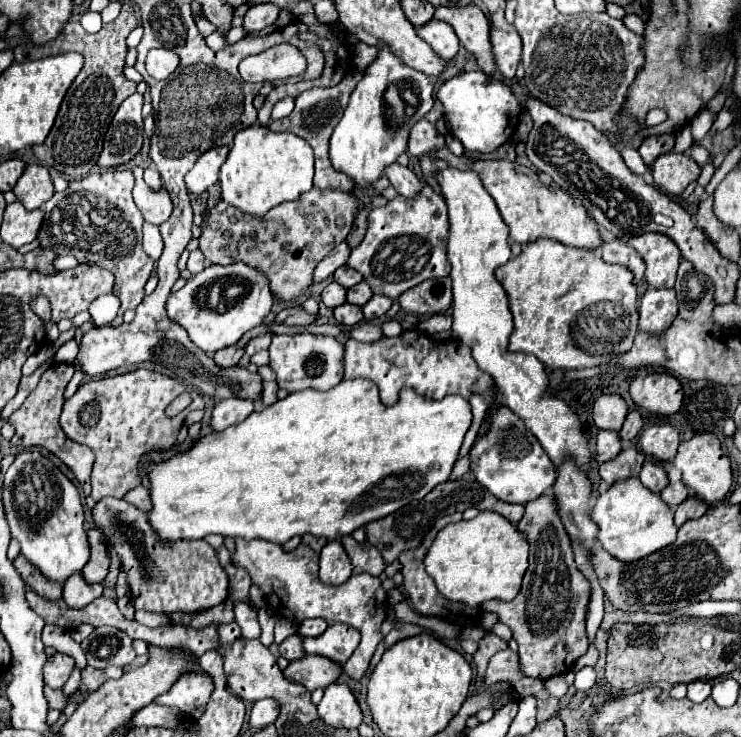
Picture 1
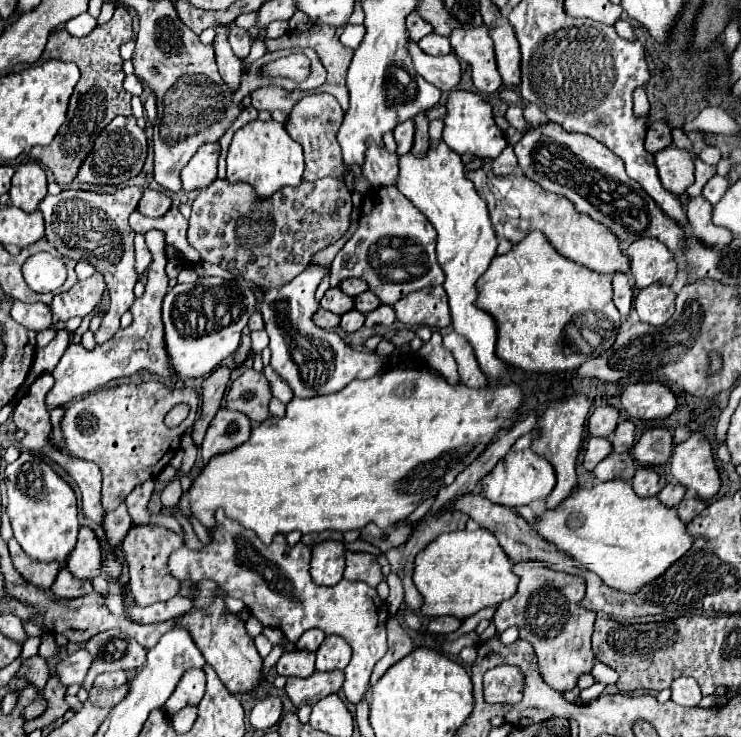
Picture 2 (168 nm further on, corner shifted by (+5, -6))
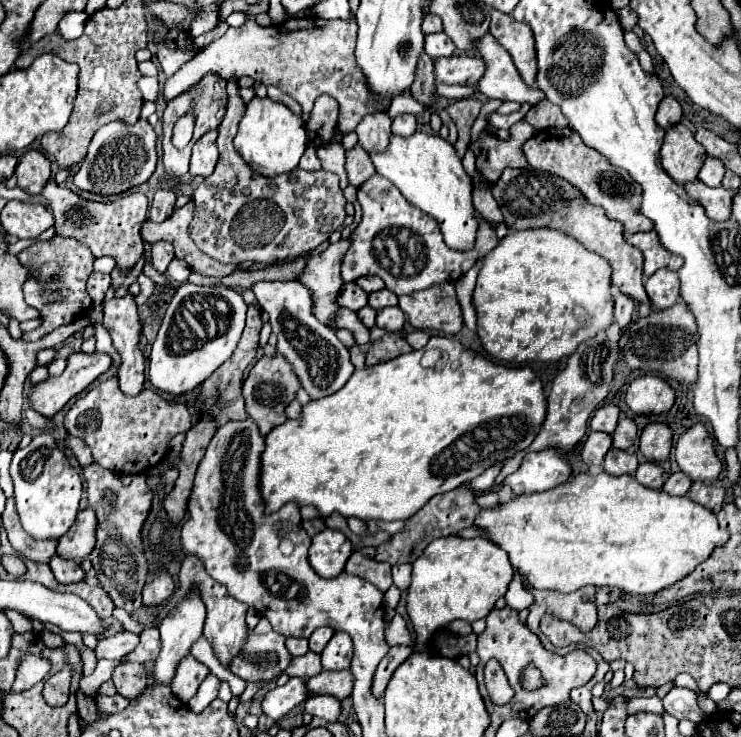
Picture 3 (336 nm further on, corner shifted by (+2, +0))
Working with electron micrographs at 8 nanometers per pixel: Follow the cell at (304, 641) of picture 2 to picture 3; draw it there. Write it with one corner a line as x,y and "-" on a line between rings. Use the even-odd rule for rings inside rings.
320,627
320,629
316,629
312,635
310,635
310,651
314,651
314,653
322,653
322,649
326,647
326,643
330,641
330,637
334,635
334,631
332,629
328,629
328,627

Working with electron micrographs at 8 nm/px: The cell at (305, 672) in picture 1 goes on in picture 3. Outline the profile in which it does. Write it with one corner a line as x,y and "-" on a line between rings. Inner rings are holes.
322,671
306,679
310,695
330,693
340,701
352,693
352,673
350,671

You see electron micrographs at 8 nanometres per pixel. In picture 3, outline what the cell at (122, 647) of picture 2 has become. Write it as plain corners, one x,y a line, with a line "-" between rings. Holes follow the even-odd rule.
150,627
150,629
144,629
140,633
140,641
138,645
134,647
134,651
126,653
122,659
124,661
136,661
136,663
148,663
148,661
154,661
156,659
156,653
160,651
160,635
158,635
158,629

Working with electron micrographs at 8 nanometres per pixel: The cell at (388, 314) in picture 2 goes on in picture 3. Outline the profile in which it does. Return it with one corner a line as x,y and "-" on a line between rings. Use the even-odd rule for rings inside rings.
384,307
376,315
376,325
388,331
400,331
404,325
404,313
400,311
400,307

